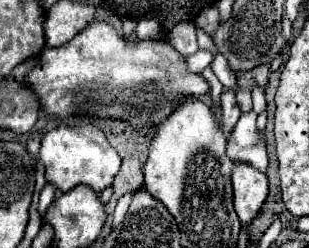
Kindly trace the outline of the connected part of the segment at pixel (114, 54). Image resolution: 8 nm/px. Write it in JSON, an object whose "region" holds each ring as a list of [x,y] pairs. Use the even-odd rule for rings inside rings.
{"region":[[[92,23],[74,39],[70,39],[66,45],[46,47],[40,57],[42,57],[40,65],[26,75],[26,85],[38,91],[40,105],[56,117],[70,117],[70,115],[114,117],[132,123],[134,129],[142,127],[148,129],[164,121],[174,111],[174,105],[182,95],[202,97],[208,91],[206,79],[202,75],[188,73],[184,57],[178,51],[158,41],[128,43],[122,37],[118,37],[108,23]]]}

